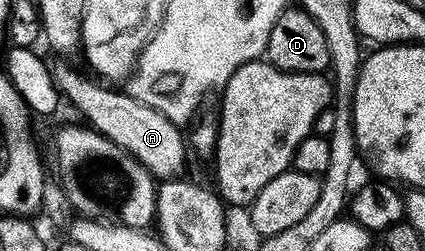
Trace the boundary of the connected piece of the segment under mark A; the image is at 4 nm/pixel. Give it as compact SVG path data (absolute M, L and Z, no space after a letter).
M66 60L52 64L53 79L60 94L71 101L92 128L129 151L158 180L172 180L182 174L189 149L184 132L177 125L165 114L132 97L130 92L113 91L114 88L89 80L63 61Z

